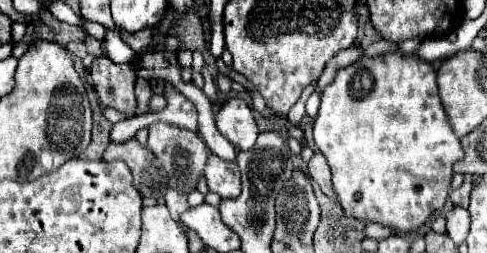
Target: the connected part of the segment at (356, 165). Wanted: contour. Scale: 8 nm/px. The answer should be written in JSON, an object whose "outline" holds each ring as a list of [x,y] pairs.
{"outline":[[[398,51],[376,55],[376,57],[364,57],[362,55],[356,63],[336,71],[336,77],[332,79],[332,83],[322,91],[320,111],[318,111],[318,117],[314,119],[314,143],[326,155],[326,159],[330,163],[334,191],[336,191],[336,195],[340,199],[340,205],[342,205],[344,213],[350,215],[350,217],[358,217],[358,219],[366,219],[366,221],[374,221],[374,223],[386,225],[386,227],[394,229],[396,233],[398,231],[400,233],[416,231],[420,225],[424,225],[432,217],[434,211],[444,207],[444,201],[446,201],[448,189],[450,189],[450,179],[452,179],[452,165],[464,157],[464,151],[460,147],[460,139],[454,135],[452,125],[448,121],[448,115],[446,115],[444,107],[442,107],[442,101],[440,101],[440,95],[438,95],[434,67],[428,61],[420,59],[416,53],[402,55]]]}

